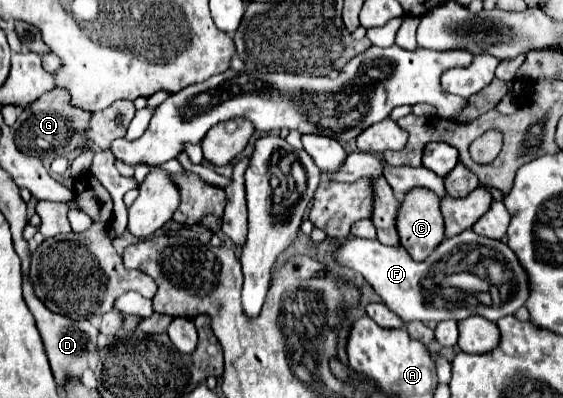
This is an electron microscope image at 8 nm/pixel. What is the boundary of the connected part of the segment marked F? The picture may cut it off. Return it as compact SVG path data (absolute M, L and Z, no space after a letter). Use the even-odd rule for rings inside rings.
M469 229L469 231L463 231L463 233L457 235L457 237L443 239L443 241L439 243L439 247L437 247L425 261L421 261L421 263L413 261L413 259L409 257L409 253L407 253L401 245L389 247L389 245L379 243L377 239L371 241L371 239L359 239L359 237L347 239L347 241L339 247L339 251L335 253L335 257L337 257L337 261L339 261L341 265L351 267L353 271L361 273L361 275L365 277L365 281L375 289L375 293L383 299L383 303L385 303L387 307L391 307L391 311L397 313L403 321L423 321L423 323L429 323L429 321L435 321L435 323L437 323L437 321L445 321L445 319L461 321L461 319L465 319L465 317L469 317L469 315L483 315L483 317L489 319L489 321L497 321L497 319L501 319L501 317L513 315L521 305L525 305L525 301L529 299L529 293L531 293L529 275L527 275L527 271L523 269L523 265L519 263L519 259L515 257L515 253L509 249L509 245L505 245L505 243L501 243L501 241L493 241L493 239L481 237L481 235L473 233L471 229ZM463 243L479 243L479 245L487 245L487 247L493 247L493 249L497 249L499 253L503 253L505 261L511 265L513 279L515 279L515 283L517 283L515 295L511 295L505 305L501 305L501 307L469 305L469 307L453 309L453 307L435 307L435 303L425 303L425 295L423 295L423 285L421 285L421 281L425 279L429 267L431 267L435 261L439 261L439 259L451 255L451 251L453 251L455 247L459 247L459 245L463 245Z

